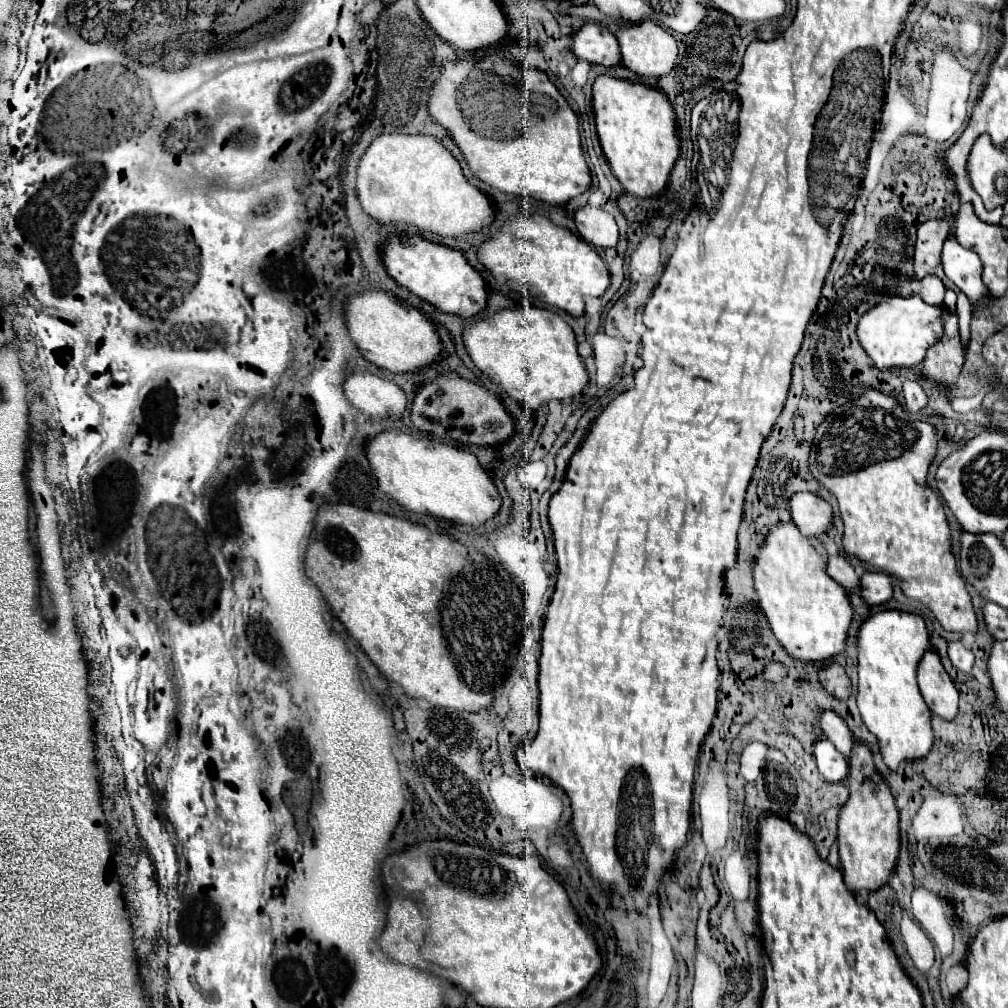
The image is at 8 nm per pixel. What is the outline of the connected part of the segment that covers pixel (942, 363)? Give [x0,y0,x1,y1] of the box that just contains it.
[923,310,965,384]

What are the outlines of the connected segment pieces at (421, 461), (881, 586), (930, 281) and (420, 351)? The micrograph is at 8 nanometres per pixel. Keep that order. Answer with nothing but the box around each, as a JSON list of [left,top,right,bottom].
[[367,430,501,526],[861,572,893,604],[911,275,946,305],[345,290,441,374]]

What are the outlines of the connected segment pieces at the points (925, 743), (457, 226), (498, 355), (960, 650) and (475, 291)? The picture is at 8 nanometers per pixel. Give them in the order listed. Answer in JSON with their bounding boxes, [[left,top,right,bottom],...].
[[857,610,933,770],[357,134,493,238],[463,309,589,412],[949,642,975,672],[383,236,487,318]]

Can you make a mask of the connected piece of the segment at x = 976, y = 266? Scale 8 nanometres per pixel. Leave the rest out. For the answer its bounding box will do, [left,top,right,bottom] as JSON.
[943,238,991,306]

